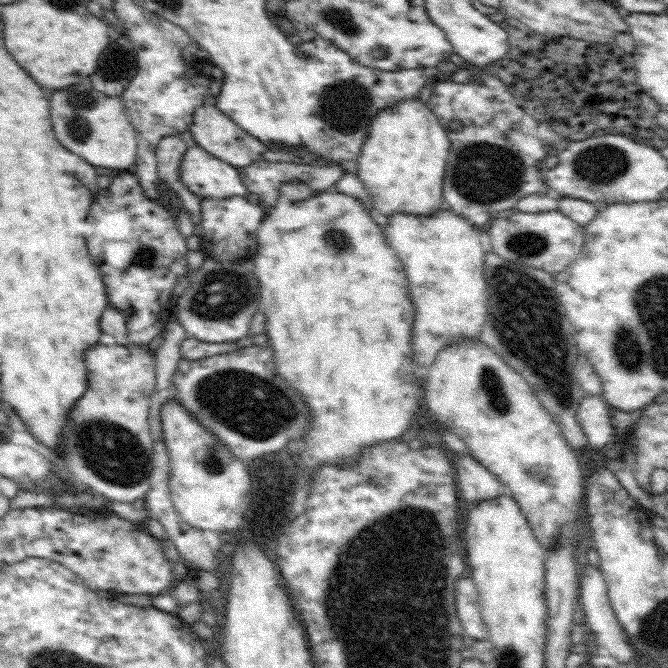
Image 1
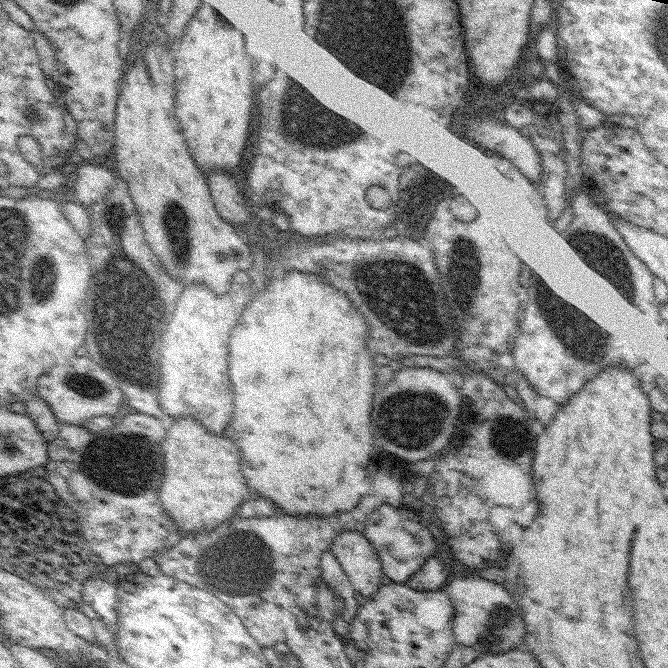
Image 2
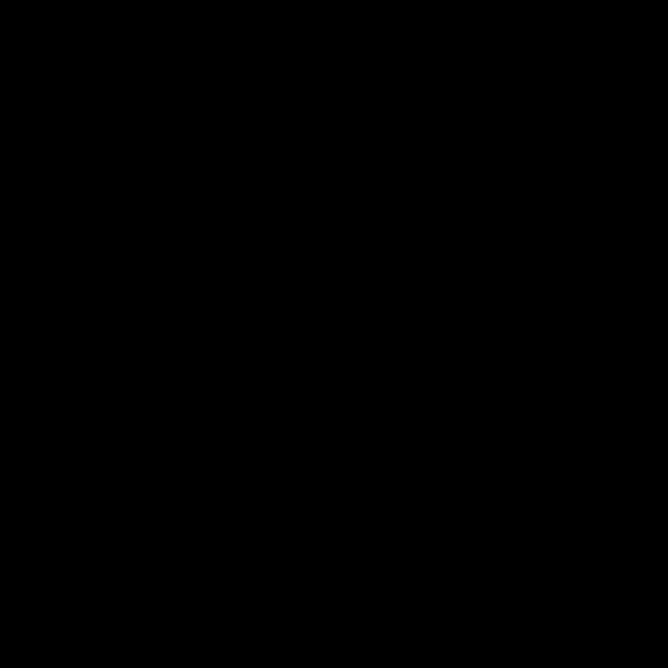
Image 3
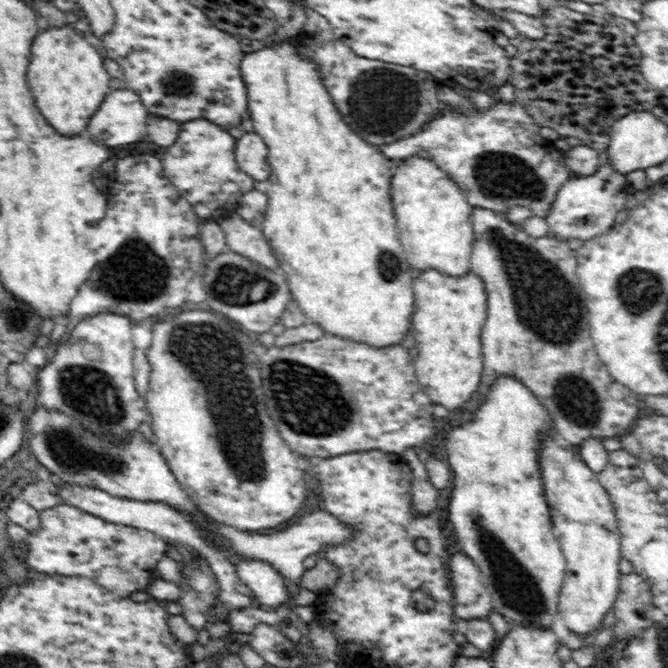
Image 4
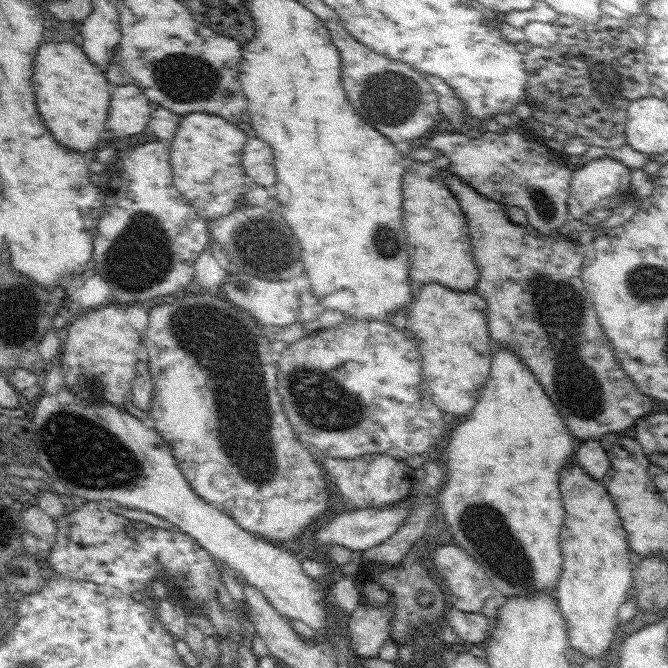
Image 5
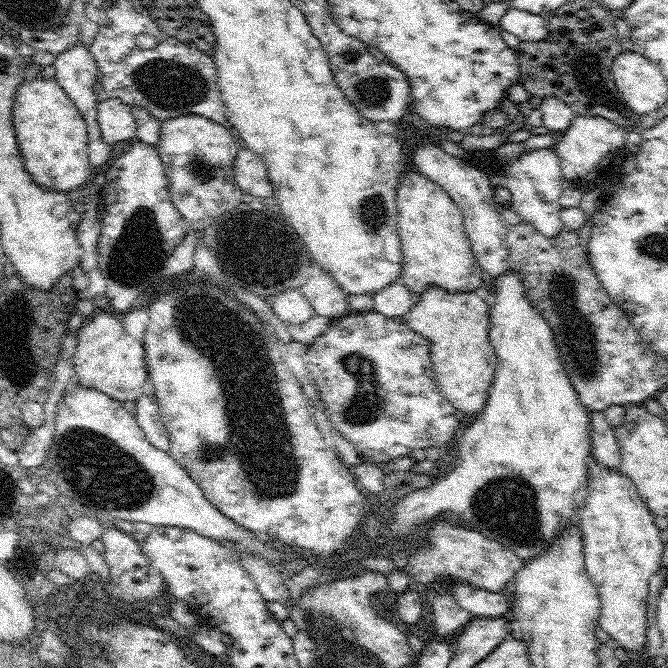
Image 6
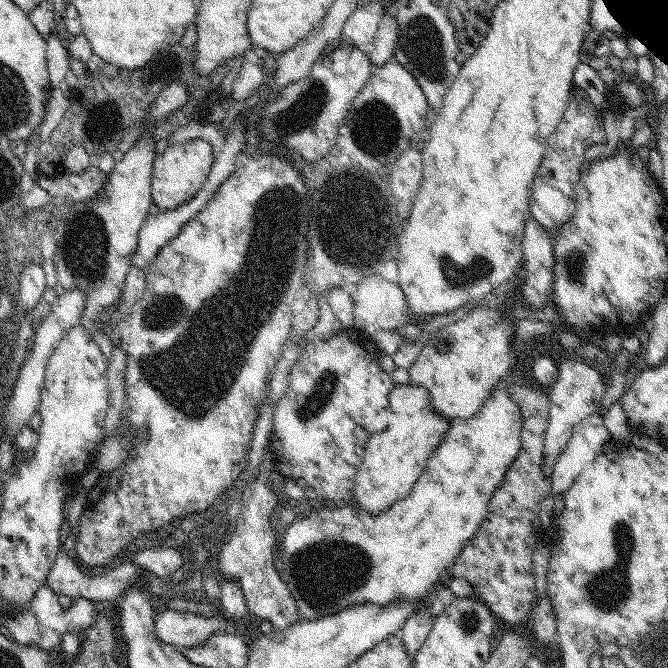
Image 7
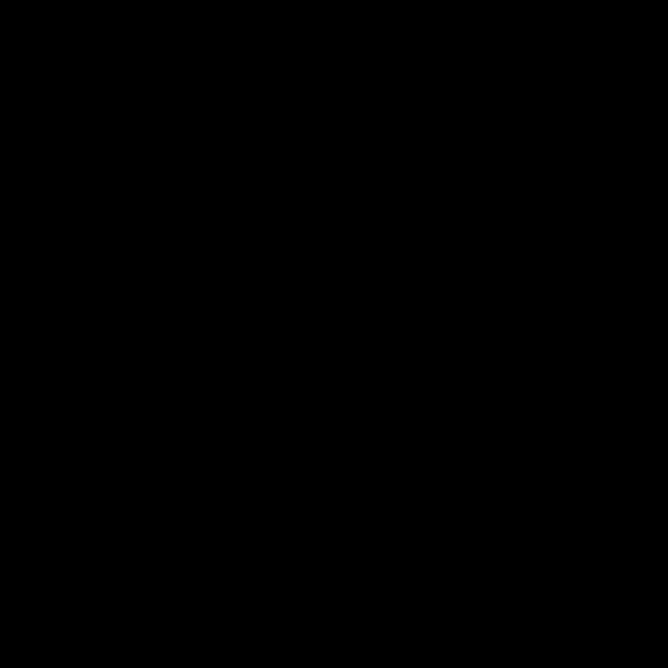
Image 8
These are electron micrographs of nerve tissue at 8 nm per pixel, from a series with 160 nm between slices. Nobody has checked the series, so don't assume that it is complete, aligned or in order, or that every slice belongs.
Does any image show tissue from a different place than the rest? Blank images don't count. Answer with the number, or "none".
none

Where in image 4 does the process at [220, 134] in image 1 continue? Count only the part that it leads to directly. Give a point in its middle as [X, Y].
[251, 151]

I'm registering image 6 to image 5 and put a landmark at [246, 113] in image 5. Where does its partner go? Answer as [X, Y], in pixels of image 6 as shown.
[226, 122]

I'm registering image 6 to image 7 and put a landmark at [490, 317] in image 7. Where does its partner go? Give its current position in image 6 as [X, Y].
[423, 204]

